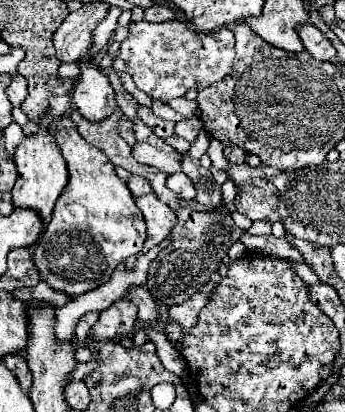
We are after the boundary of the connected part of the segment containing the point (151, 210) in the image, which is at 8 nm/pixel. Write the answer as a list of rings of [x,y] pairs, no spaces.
[[[157,194],[139,196],[135,202],[147,222],[147,240],[143,246],[143,252],[147,252],[169,236],[171,228],[175,226],[175,212],[167,204],[163,204]]]

